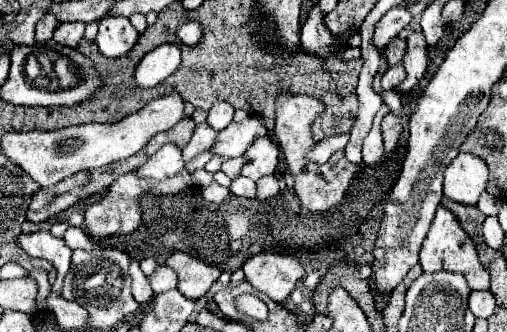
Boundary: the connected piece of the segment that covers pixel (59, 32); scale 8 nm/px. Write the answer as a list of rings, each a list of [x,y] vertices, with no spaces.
[[[58,23],[52,39],[60,45],[76,47],[82,37],[84,37],[84,23]]]

